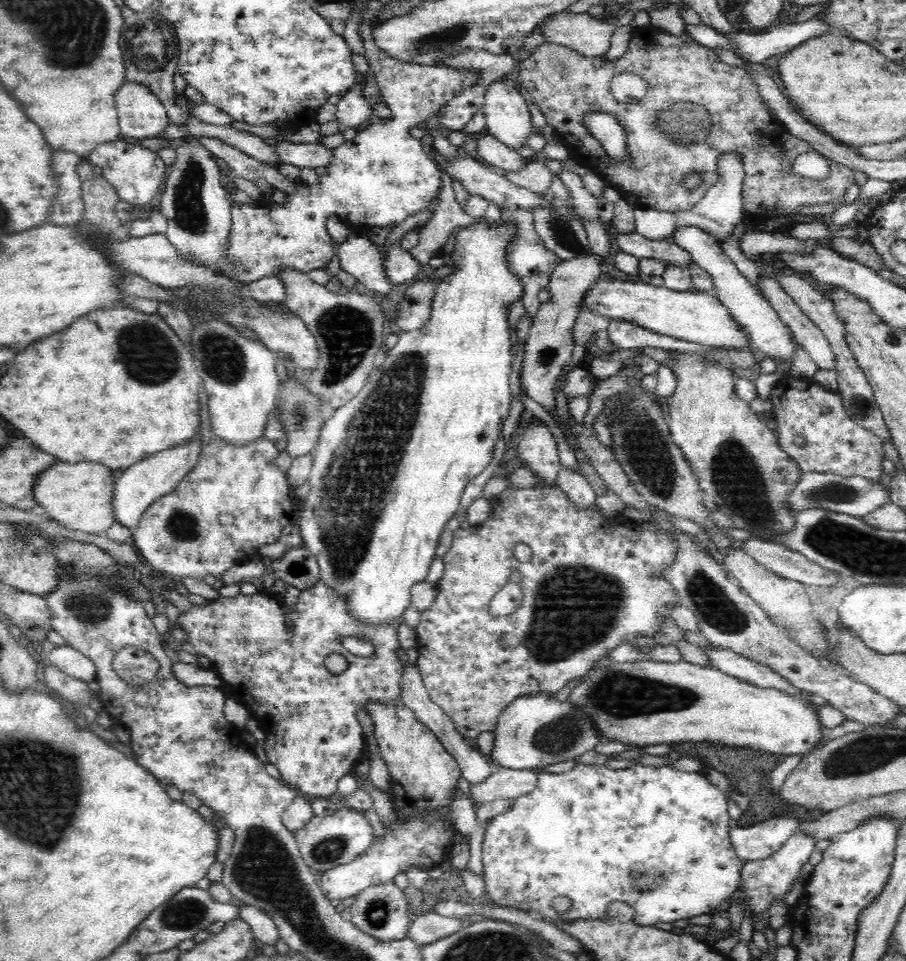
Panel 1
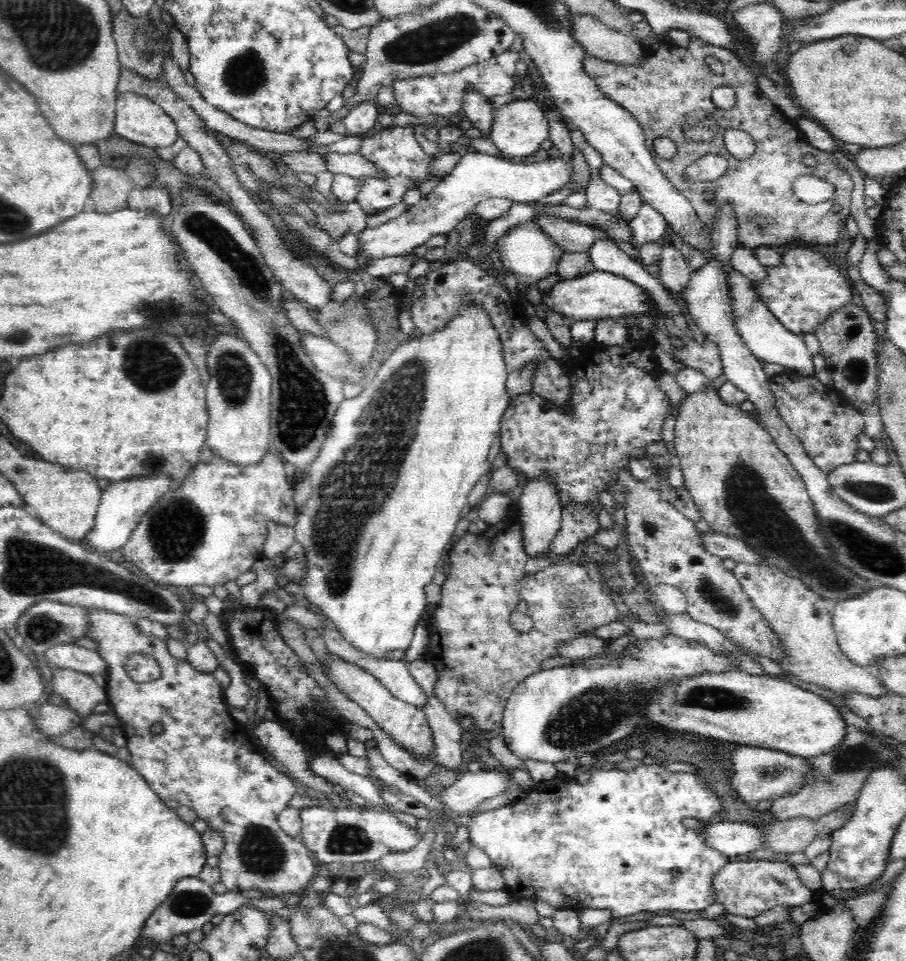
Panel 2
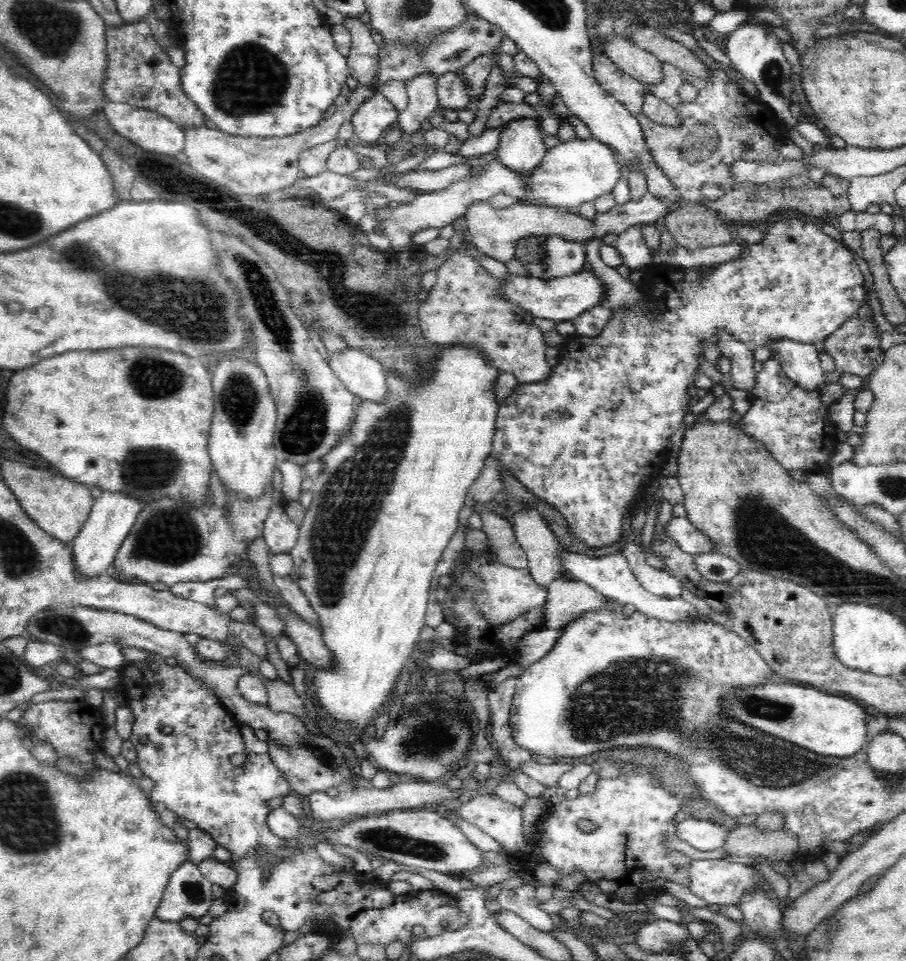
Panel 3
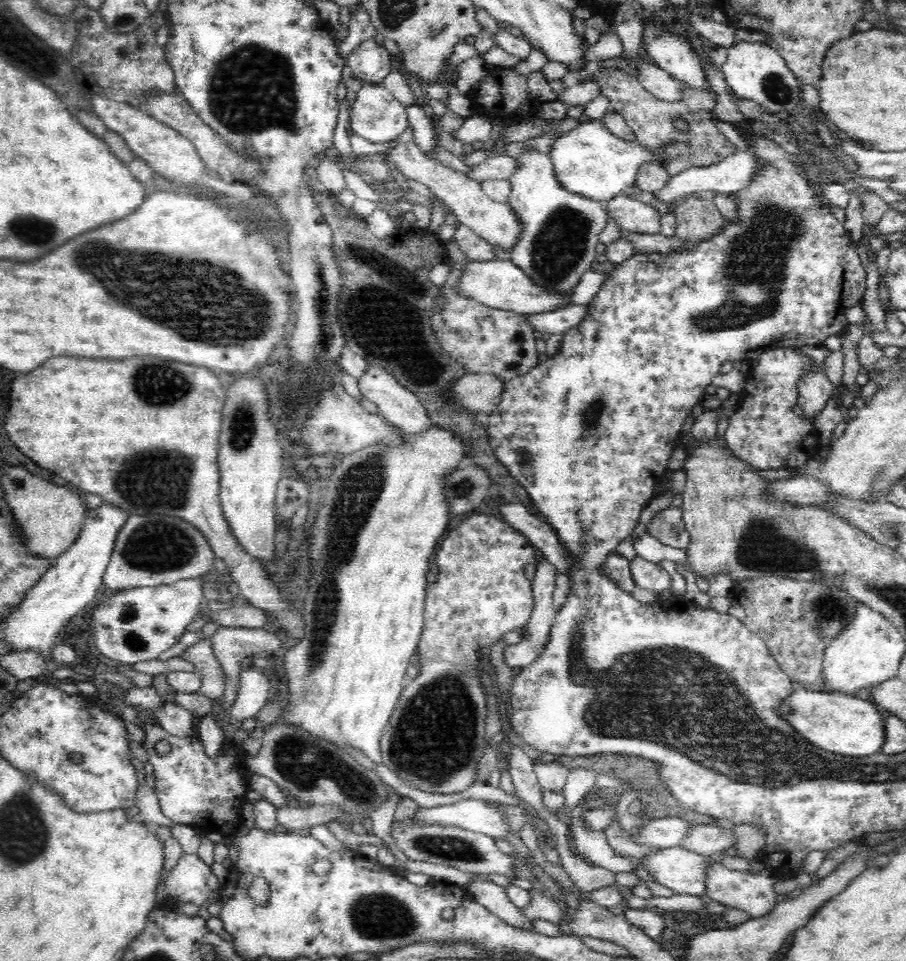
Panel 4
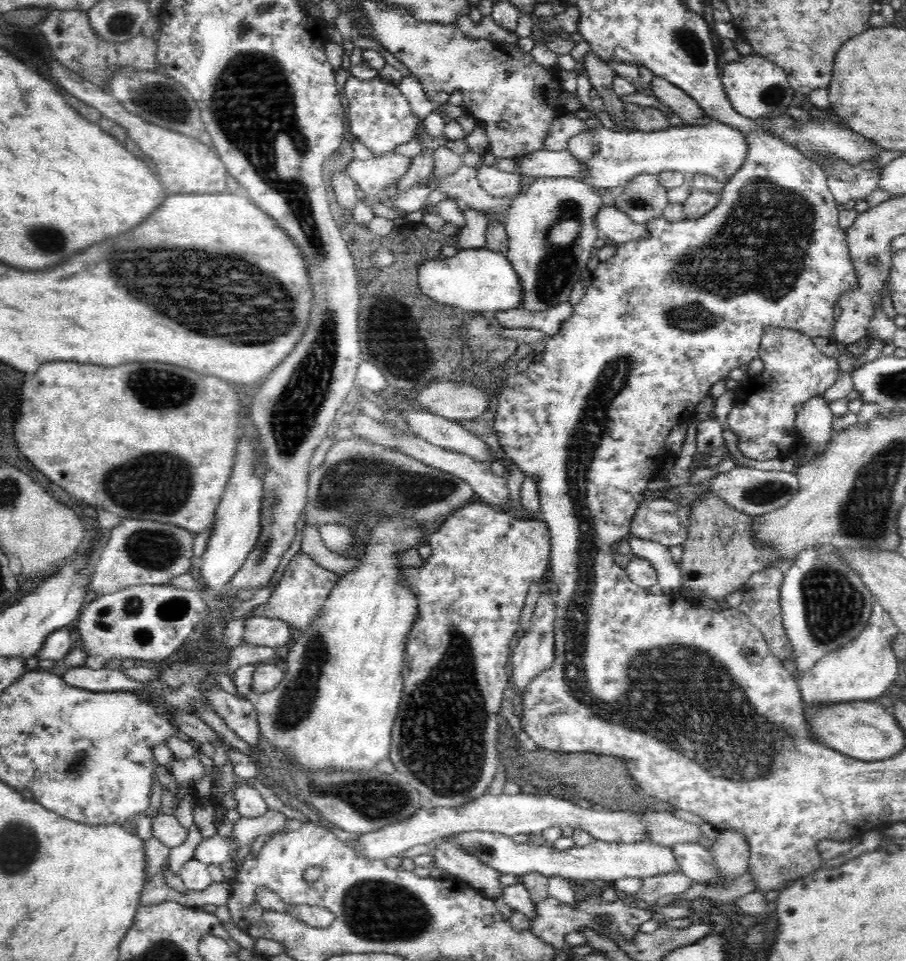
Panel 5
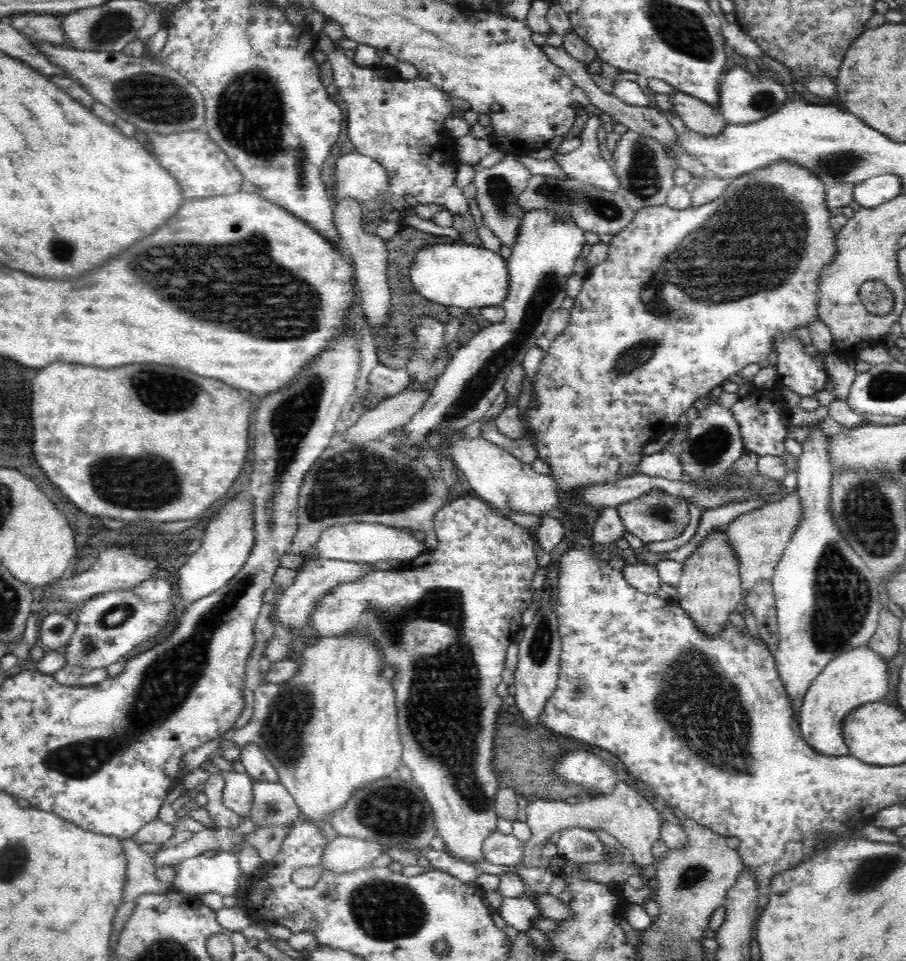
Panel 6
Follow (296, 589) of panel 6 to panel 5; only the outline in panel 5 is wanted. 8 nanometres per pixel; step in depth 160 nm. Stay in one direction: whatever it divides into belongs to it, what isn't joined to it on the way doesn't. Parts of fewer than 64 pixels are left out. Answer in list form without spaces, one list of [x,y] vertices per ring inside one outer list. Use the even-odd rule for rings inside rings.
[[[250,617],[245,622],[242,642],[252,646],[284,646],[292,636],[292,629],[288,623],[281,622],[280,619]]]

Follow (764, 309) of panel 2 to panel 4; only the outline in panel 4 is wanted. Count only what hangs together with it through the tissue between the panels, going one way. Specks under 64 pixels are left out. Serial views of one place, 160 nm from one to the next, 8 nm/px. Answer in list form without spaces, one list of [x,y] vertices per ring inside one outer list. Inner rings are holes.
[[[808,370],[797,387],[798,403],[806,421],[812,421],[824,410],[828,399],[838,391],[838,387],[826,377],[822,370]]]

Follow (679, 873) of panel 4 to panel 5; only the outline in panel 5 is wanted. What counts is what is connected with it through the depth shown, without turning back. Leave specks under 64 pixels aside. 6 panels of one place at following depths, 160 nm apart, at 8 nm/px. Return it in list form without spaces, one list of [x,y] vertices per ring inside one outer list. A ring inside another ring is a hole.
[[[466,831],[450,834],[443,838],[436,838],[428,844],[430,851],[437,847],[444,839],[456,842],[461,850],[468,851],[470,856],[476,856],[481,864],[486,864],[500,874],[523,877],[528,872],[538,872],[547,878],[562,876],[572,880],[604,880],[615,881],[624,878],[648,878],[658,874],[672,874],[681,872],[679,860],[674,849],[660,844],[647,842],[646,840],[635,843],[606,842],[594,839],[583,847],[572,847],[558,851],[550,843],[541,840],[533,840],[528,843],[518,843],[510,836],[492,831]]]

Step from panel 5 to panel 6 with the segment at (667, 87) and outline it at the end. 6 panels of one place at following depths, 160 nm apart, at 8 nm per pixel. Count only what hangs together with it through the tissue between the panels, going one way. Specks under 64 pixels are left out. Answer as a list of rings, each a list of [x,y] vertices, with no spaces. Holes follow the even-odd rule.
[[[676,90],[675,94],[670,98],[679,118],[688,129],[694,132],[718,133],[727,124],[715,112],[715,108],[712,105],[701,102],[700,99],[690,96],[688,93]]]

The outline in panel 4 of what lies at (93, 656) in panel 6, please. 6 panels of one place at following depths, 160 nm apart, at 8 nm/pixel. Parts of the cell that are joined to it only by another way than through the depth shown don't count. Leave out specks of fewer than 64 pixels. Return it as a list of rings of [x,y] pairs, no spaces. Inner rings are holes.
[[[193,578],[176,581],[172,584],[160,585],[155,587],[136,587],[131,589],[121,589],[112,594],[114,596],[102,596],[92,608],[92,614],[89,614],[90,632],[93,634],[93,640],[96,648],[104,654],[105,657],[112,660],[120,660],[126,664],[134,662],[159,660],[160,654],[164,650],[172,648],[174,644],[182,638],[186,632],[188,624],[192,624],[197,616],[195,613],[205,601],[202,594],[202,585],[206,578]]]

